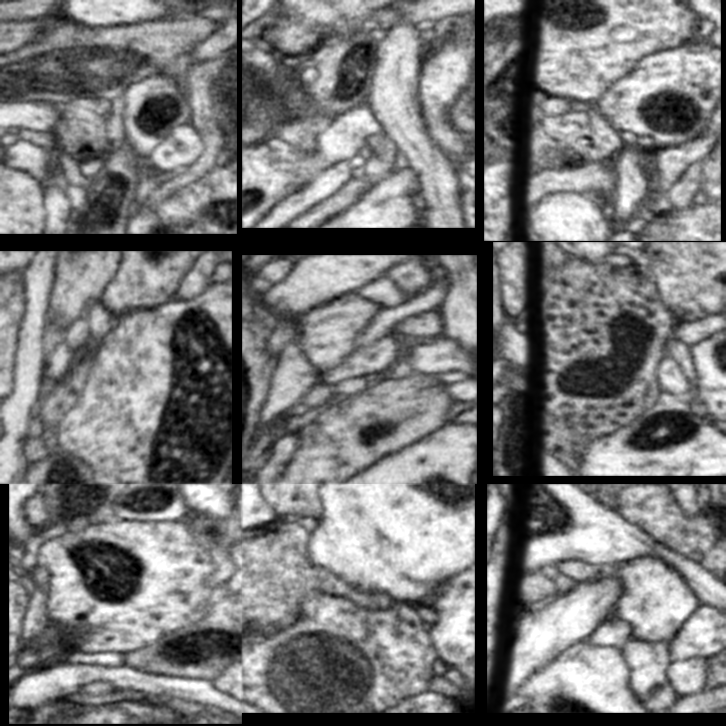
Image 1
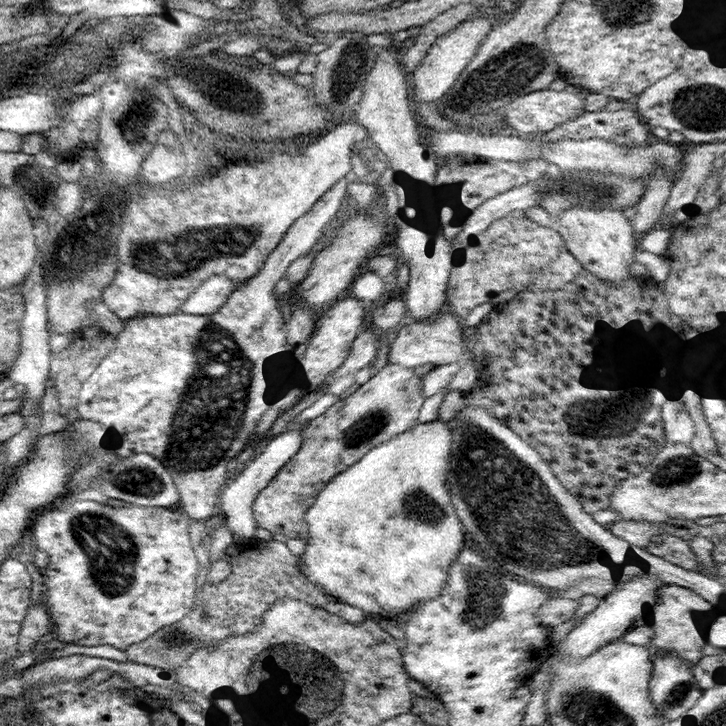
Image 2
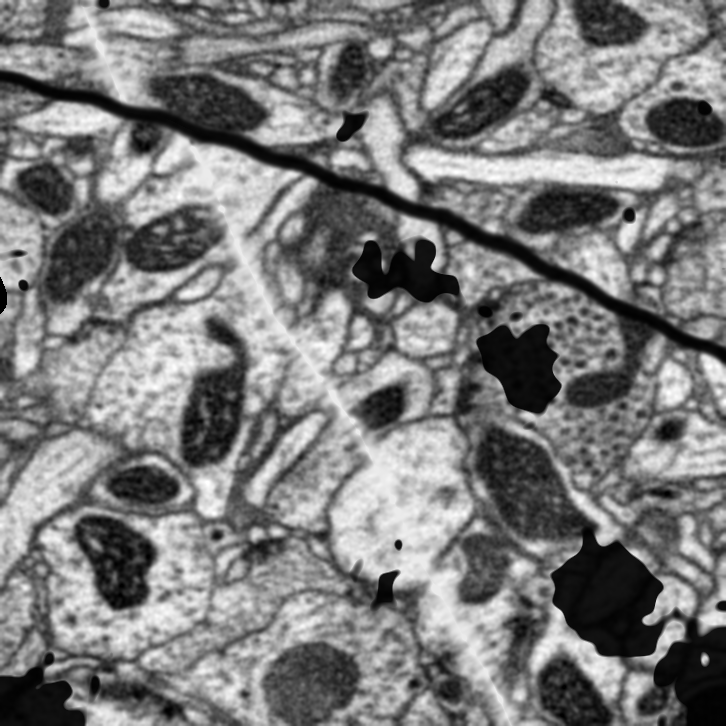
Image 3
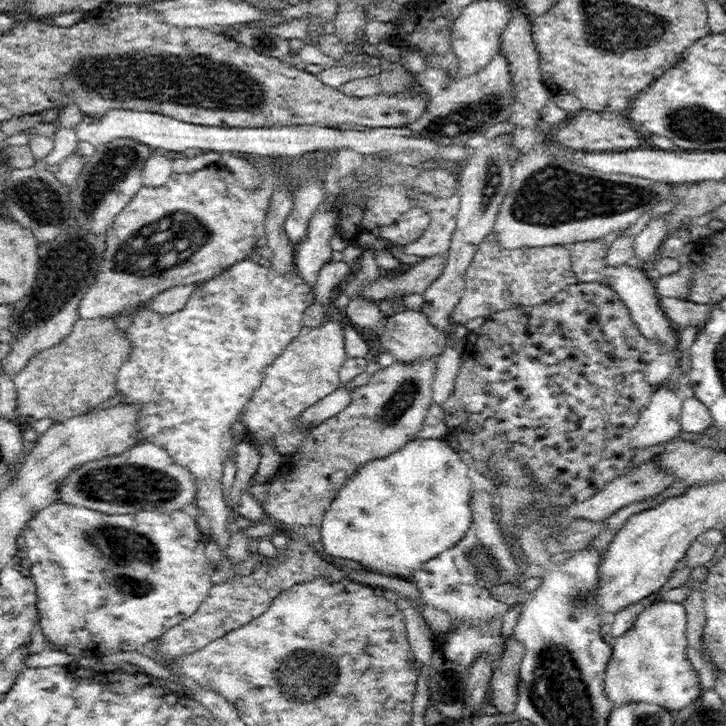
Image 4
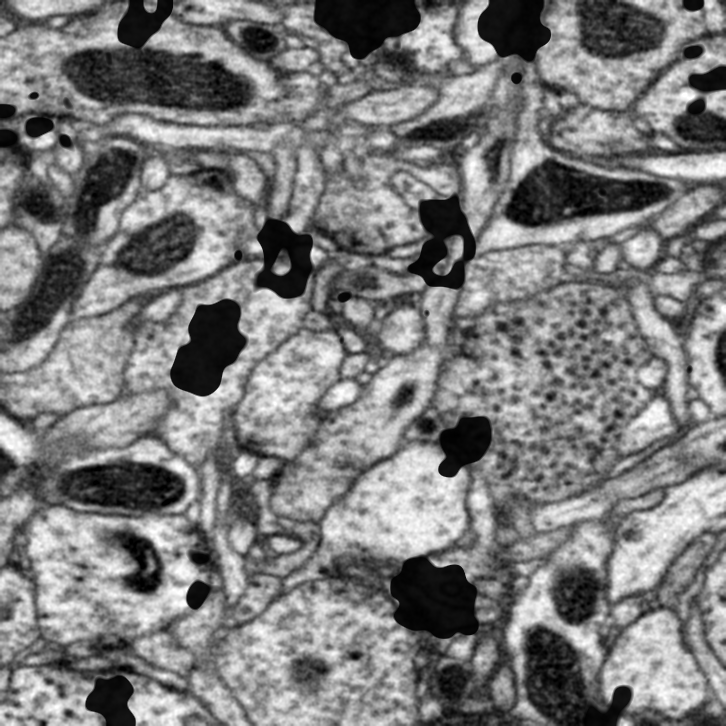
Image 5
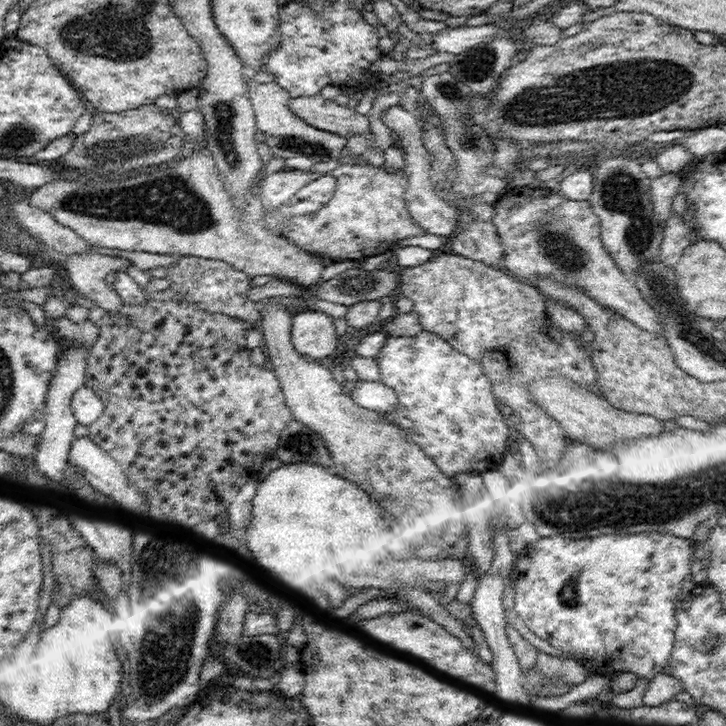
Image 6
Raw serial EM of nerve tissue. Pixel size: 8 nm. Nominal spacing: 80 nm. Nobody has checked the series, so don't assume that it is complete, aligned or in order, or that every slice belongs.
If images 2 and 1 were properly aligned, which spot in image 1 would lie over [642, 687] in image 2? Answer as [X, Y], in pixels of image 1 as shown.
[613, 685]

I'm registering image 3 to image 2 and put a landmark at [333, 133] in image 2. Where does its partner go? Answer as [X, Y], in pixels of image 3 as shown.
[323, 145]

